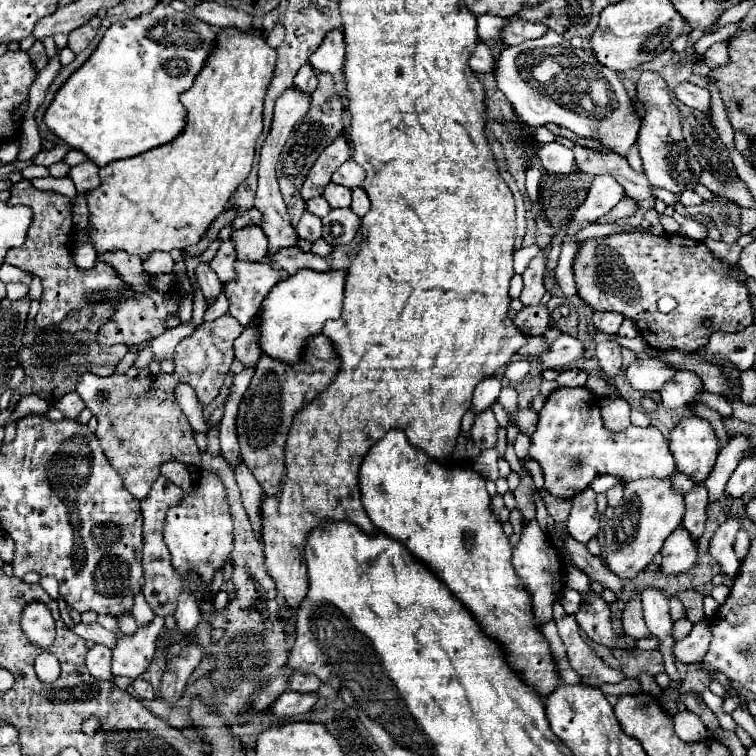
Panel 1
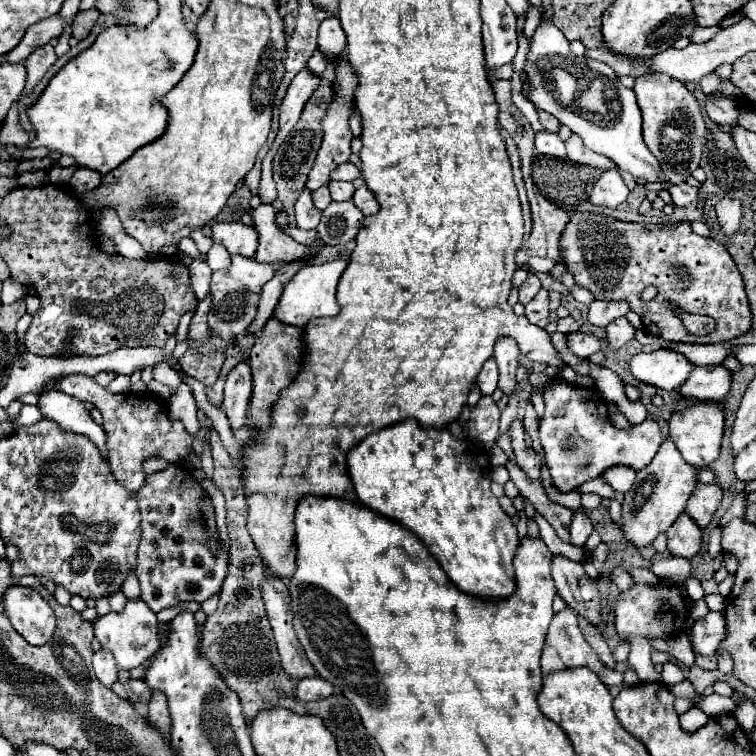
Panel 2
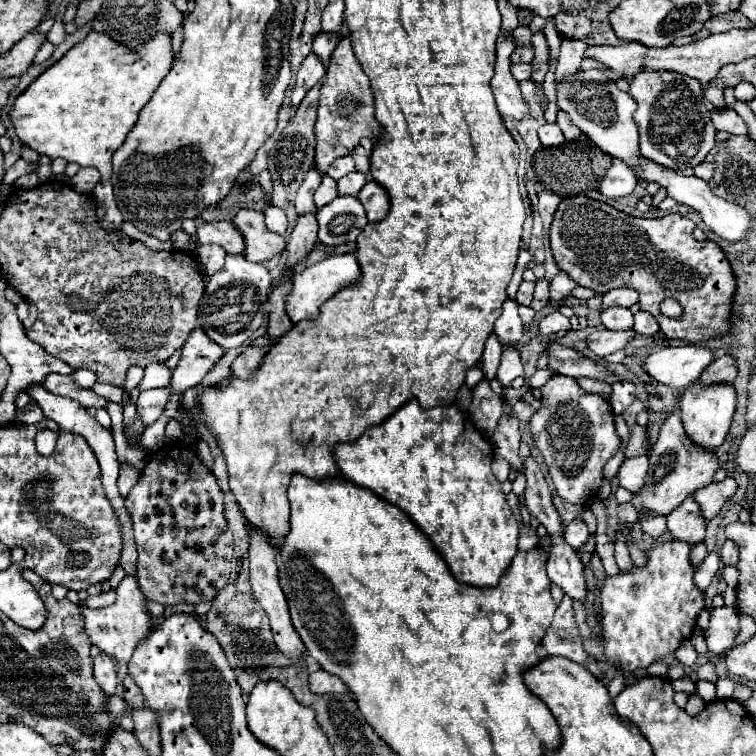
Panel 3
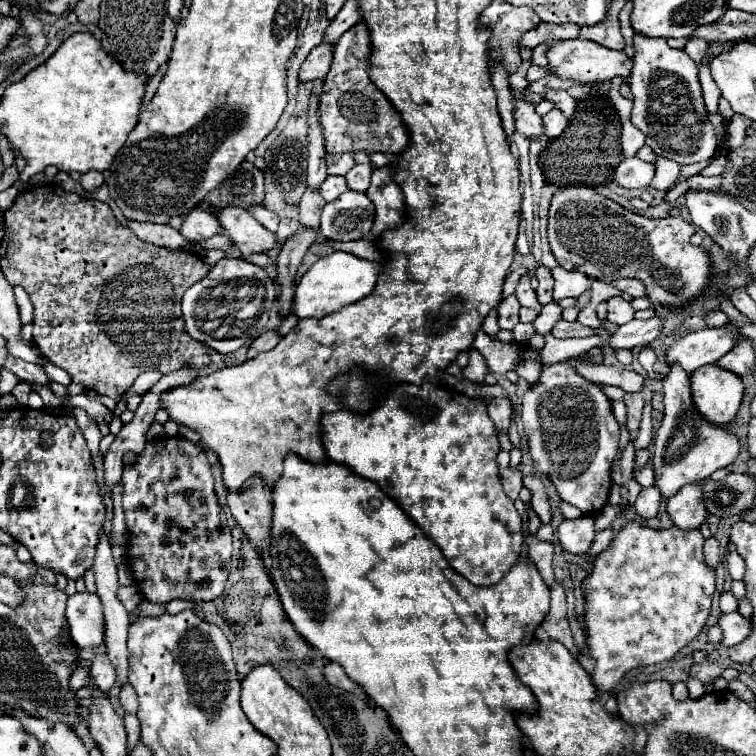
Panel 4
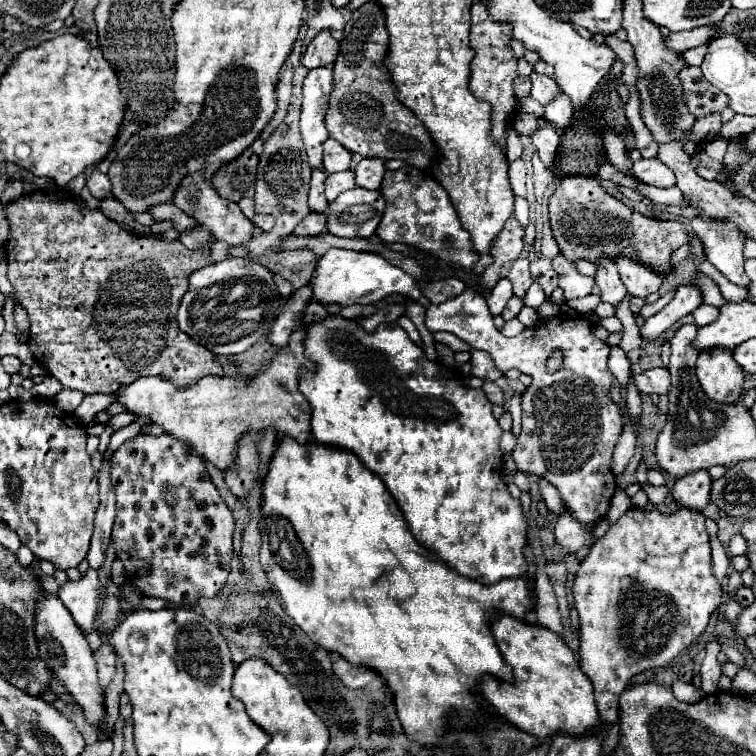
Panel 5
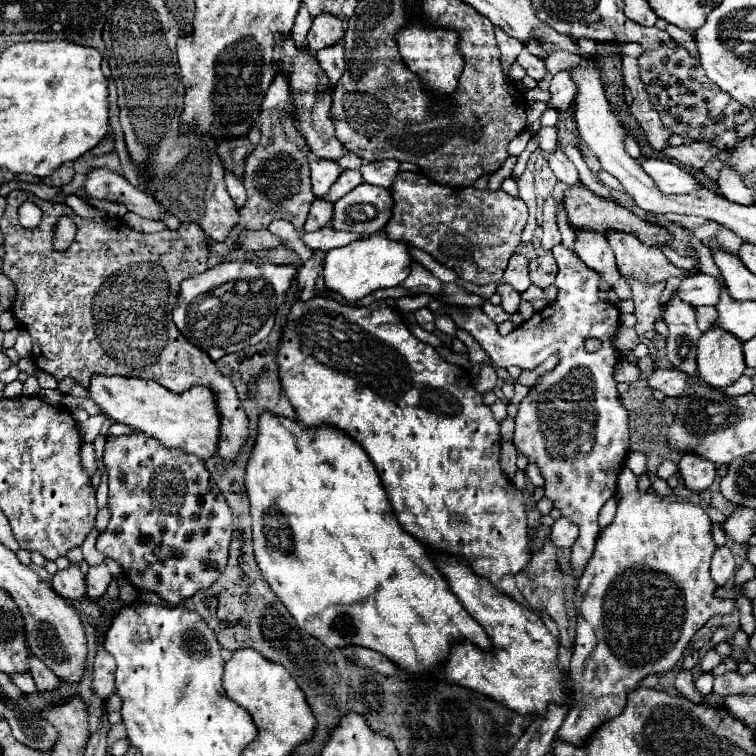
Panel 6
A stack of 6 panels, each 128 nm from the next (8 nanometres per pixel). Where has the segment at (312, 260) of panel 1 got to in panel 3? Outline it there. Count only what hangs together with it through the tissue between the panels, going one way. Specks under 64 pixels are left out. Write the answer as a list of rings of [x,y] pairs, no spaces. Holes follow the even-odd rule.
[[[240,210],[238,216],[234,218],[234,226],[244,234],[244,240],[246,240],[244,256],[250,262],[270,260],[286,248],[284,236],[274,234],[266,228],[262,212]]]

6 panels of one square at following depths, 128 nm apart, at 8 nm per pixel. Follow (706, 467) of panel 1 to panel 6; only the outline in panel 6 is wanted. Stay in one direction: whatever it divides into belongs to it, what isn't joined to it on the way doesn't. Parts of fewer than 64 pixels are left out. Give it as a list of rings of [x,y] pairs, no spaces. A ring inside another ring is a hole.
[[[710,328],[698,342],[698,376],[712,388],[734,384],[744,372],[742,342],[720,328]]]

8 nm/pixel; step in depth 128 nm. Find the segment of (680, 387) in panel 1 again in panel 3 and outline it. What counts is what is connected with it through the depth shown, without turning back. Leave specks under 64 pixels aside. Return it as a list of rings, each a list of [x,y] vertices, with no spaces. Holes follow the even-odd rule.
[[[722,356],[718,360],[712,360],[712,364],[708,364],[708,368],[704,370],[704,376],[700,376],[700,382],[704,382],[706,386],[712,384],[732,384],[736,378],[736,360],[732,356]]]

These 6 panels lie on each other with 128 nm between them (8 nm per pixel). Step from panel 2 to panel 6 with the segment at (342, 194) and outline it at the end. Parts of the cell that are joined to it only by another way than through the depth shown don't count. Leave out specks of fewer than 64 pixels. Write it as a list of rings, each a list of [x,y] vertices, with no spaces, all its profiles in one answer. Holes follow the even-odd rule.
[[[380,160],[380,162],[372,162],[372,164],[362,164],[360,166],[362,172],[362,180],[374,186],[382,186],[382,188],[390,188],[396,172],[398,172],[398,162],[396,160]]]

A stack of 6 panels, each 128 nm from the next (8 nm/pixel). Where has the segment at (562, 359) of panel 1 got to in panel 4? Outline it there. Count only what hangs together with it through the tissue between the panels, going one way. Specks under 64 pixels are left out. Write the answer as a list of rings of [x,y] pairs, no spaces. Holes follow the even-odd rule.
[[[654,316],[652,320],[630,320],[628,324],[618,326],[618,330],[612,336],[608,336],[608,344],[612,350],[632,350],[636,346],[644,346],[656,340],[660,336],[660,328],[662,322],[658,316]]]

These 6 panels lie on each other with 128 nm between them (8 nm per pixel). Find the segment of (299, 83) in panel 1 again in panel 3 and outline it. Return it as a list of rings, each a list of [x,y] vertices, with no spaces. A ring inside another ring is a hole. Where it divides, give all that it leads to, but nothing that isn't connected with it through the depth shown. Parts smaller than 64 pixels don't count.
[[[346,24],[342,26],[342,34],[332,34],[332,36],[330,36],[330,34],[320,32],[320,34],[316,36],[316,40],[314,40],[314,48],[312,48],[312,52],[314,52],[324,64],[328,64],[328,60],[330,60],[334,48],[336,48],[336,44],[340,42],[340,38],[342,38],[344,34],[348,34]]]

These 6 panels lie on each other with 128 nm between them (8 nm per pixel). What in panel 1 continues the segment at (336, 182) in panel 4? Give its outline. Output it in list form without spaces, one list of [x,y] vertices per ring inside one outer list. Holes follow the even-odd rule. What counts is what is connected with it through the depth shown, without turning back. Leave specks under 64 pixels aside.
[[[318,196],[318,198],[312,198],[306,202],[306,210],[318,218],[324,218],[330,212],[330,206],[328,206],[328,202],[324,202],[324,196]]]

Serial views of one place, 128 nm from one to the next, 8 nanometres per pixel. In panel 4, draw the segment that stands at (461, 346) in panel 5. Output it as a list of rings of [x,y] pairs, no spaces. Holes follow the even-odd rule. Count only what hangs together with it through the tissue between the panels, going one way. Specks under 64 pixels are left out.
[[[470,350],[470,362],[468,366],[462,370],[466,380],[474,382],[474,384],[484,384],[484,376],[488,374],[488,366],[486,366],[486,360],[480,356],[478,350]]]

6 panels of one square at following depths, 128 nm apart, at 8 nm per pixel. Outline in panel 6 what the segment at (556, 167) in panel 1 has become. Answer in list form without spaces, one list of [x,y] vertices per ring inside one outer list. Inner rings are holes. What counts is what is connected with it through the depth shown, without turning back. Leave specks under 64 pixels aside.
[[[566,70],[558,72],[552,82],[550,82],[550,108],[558,110],[558,112],[568,112],[572,108],[572,102],[574,102],[574,94],[576,94],[576,86],[570,78],[570,74]]]

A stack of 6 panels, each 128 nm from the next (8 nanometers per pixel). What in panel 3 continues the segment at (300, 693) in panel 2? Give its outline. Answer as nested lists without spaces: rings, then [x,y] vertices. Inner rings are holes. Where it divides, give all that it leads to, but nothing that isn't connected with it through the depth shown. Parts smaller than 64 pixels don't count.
[[[316,670],[314,674],[308,676],[308,686],[314,694],[328,694],[328,692],[348,692],[348,688],[344,686],[344,682],[324,670]]]

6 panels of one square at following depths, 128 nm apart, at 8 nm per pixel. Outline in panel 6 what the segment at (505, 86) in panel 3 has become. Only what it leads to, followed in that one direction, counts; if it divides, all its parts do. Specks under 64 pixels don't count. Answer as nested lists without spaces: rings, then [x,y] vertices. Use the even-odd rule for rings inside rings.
[[[556,148],[552,154],[548,154],[546,160],[548,160],[548,166],[552,168],[552,172],[556,174],[556,178],[558,178],[560,182],[564,182],[564,184],[568,184],[568,186],[580,182],[574,164],[568,160],[568,156],[566,156],[560,148]]]

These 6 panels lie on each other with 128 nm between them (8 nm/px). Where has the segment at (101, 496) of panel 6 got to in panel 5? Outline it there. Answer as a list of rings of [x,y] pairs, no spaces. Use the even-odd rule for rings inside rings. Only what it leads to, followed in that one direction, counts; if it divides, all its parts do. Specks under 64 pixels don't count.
[[[135,416],[134,421],[130,425],[115,431],[110,439],[108,448],[103,453],[103,459],[106,460],[106,458],[117,450],[125,441],[138,436],[141,432],[141,428],[149,424],[151,424],[151,420],[148,417]]]

